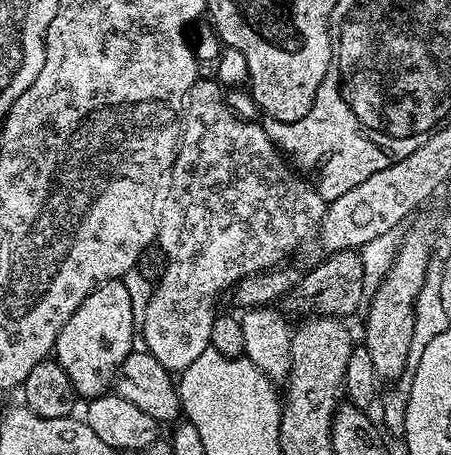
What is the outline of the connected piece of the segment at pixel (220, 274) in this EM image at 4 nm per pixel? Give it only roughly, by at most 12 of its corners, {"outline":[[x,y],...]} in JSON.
{"outline":[[186,94],[140,342],[171,372],[214,301],[313,239],[327,201],[267,127]]}

